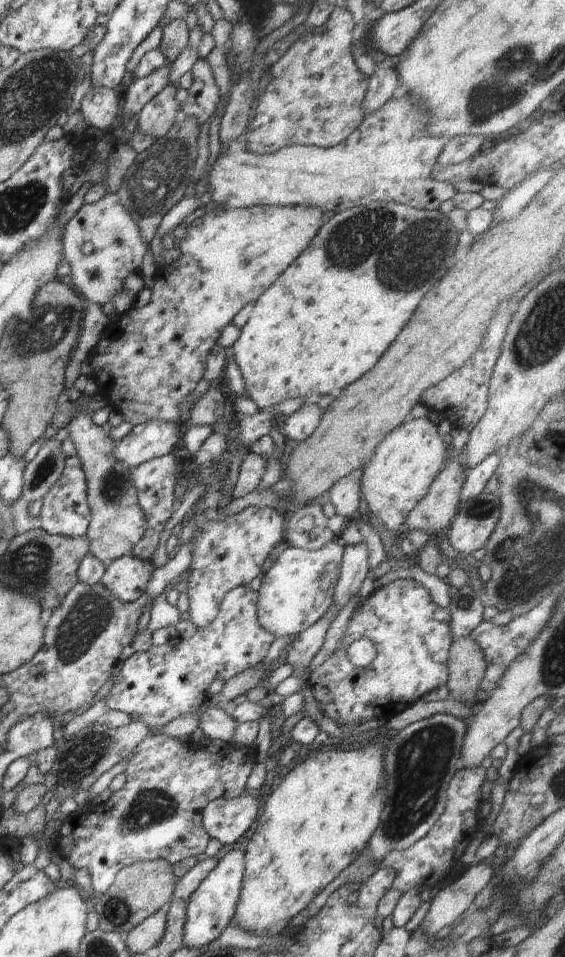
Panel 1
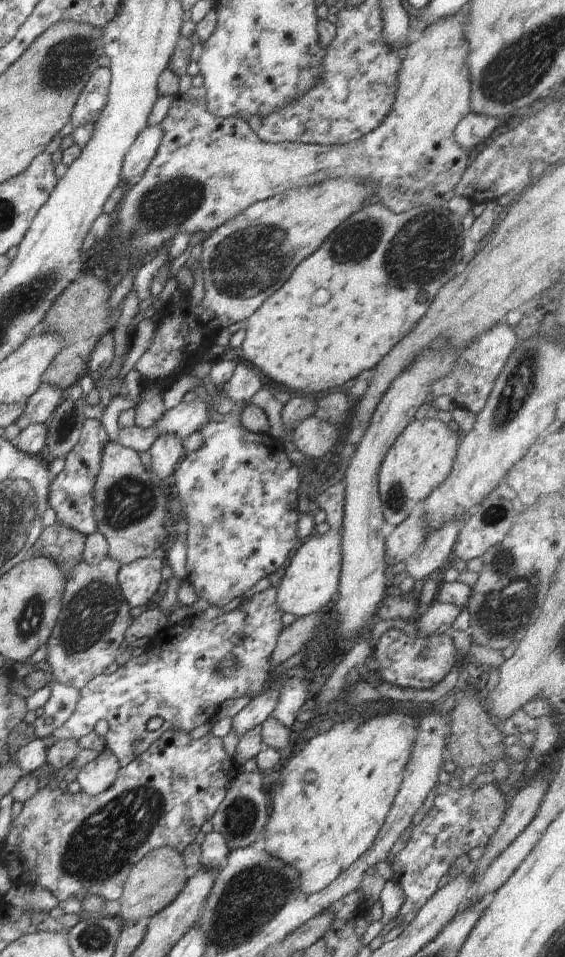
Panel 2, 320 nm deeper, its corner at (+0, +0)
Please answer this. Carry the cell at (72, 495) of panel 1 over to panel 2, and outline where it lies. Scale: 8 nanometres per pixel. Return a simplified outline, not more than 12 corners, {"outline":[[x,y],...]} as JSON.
{"outline":[[85,419],[64,470],[50,484],[57,523],[97,532],[92,490],[108,442]]}

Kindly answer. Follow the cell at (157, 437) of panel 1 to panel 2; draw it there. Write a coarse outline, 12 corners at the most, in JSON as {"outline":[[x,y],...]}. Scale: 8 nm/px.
{"outline":[[199,397],[181,401],[157,422],[159,434],[184,440],[209,422]]}

